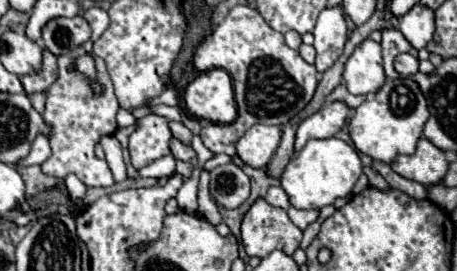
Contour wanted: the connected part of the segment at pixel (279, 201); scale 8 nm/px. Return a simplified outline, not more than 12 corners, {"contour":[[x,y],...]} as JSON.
{"contour":[[280,185],[268,189],[266,201],[288,209],[288,195]]}

